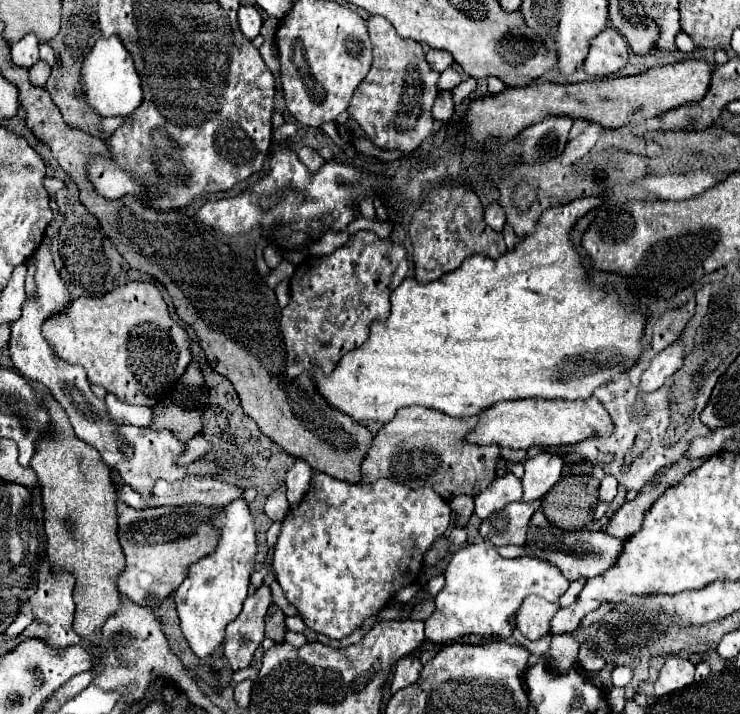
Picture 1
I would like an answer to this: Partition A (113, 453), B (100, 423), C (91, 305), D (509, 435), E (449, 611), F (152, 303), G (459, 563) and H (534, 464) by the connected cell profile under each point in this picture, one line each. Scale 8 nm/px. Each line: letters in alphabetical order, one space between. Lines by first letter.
A B
C F
D
E G
H

